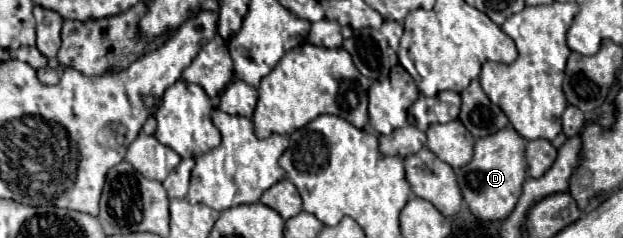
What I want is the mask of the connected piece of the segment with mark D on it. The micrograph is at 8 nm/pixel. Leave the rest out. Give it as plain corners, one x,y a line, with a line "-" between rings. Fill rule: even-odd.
507,126
491,136
479,138
475,142
473,160
457,170
457,182
463,192
469,210
479,220
505,220
521,194
521,184
527,178
527,160
525,160
525,140
515,132
513,126

